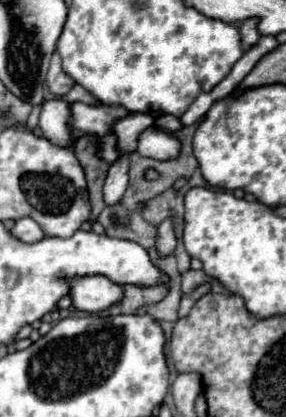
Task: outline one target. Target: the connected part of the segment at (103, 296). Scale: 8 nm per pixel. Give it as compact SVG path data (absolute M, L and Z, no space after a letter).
M81 276L69 280L69 296L77 310L103 312L123 298L121 286L105 276Z

